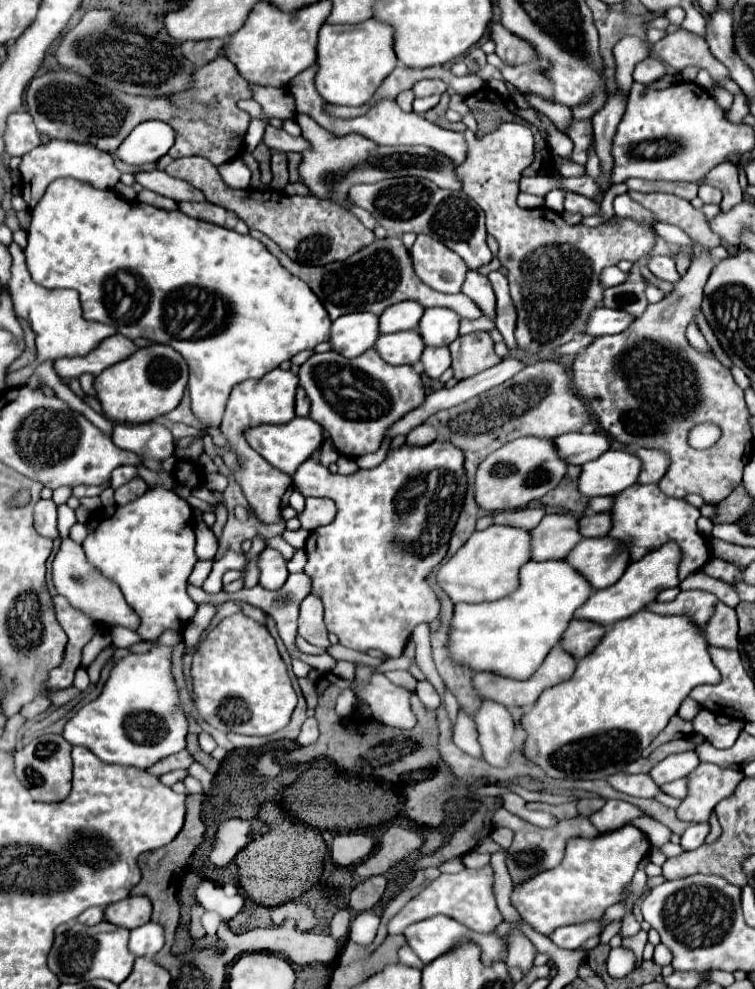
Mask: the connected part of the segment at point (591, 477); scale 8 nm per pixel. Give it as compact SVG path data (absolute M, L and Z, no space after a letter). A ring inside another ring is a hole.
M607 451L599 459L583 465L579 491L587 497L617 495L637 483L641 461L627 451Z

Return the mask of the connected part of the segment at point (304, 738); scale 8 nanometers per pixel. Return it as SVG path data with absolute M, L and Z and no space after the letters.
M309 717L301 729L301 735L295 739L297 745L309 745L309 743L315 743L319 737L319 727L317 727L317 719L315 717Z

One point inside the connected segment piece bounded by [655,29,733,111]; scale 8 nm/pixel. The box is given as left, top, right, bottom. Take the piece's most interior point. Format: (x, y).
(680, 49)

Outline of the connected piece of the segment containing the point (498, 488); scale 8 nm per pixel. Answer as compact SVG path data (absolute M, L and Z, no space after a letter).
M521 437L501 449L493 451L477 469L475 477L475 497L481 509L485 511L503 511L519 509L531 501L541 499L545 493L553 491L567 473L567 463L557 457L555 439L541 437Z

